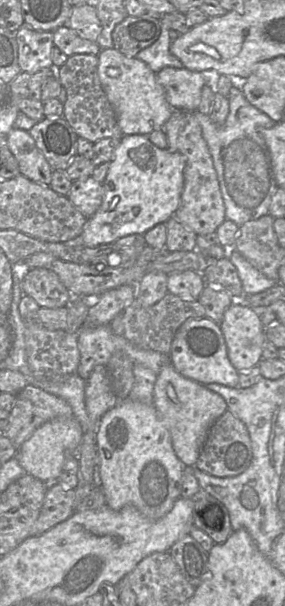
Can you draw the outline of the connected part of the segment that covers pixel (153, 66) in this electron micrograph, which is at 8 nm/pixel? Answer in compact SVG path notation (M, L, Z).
M161 21L159 38L147 48L141 50L136 58L143 61L155 73L165 67L184 68L182 62L170 53L172 43L169 36L170 28Z

